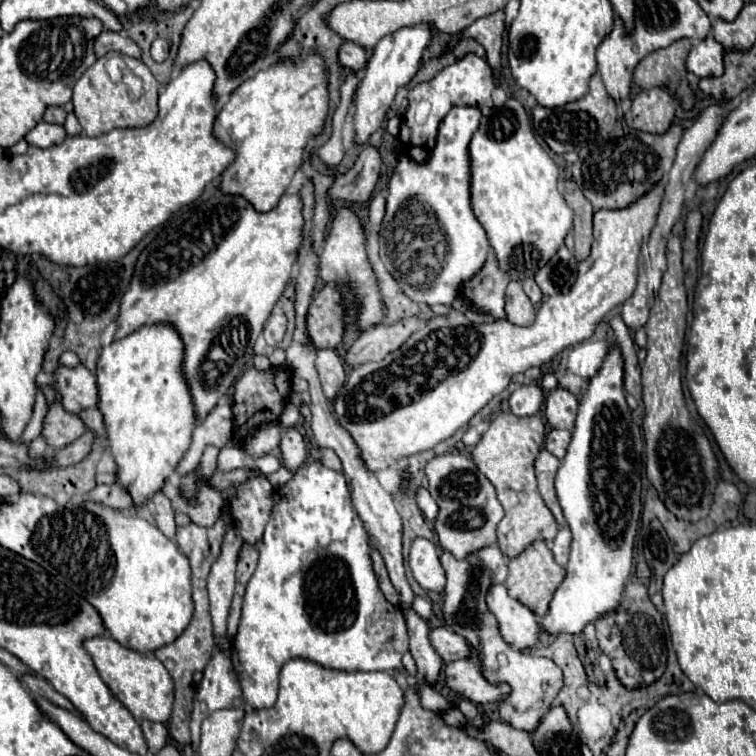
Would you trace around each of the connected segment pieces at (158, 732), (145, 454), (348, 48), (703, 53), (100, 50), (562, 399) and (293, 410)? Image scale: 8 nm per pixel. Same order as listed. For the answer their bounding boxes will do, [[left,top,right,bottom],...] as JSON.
[[140,721,168,755],[98,323,196,505],[340,41,368,71],[686,33,724,77],[94,31,142,59],[546,387,578,429],[279,402,300,427]]

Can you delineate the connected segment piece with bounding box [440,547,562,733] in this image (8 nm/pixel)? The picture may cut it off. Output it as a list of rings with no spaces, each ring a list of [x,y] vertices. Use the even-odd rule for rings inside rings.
[[[486,547],[468,555],[466,559],[454,559],[448,551],[442,551],[440,561],[448,579],[444,587],[444,609],[442,609],[444,627],[462,635],[470,643],[474,655],[478,655],[480,663],[484,665],[488,679],[498,683],[506,681],[512,687],[512,693],[506,697],[506,703],[498,705],[500,717],[516,729],[534,733],[534,725],[538,725],[538,721],[548,713],[554,697],[562,689],[562,671],[554,665],[554,661],[546,657],[534,657],[508,645],[498,631],[496,619],[486,607],[484,599],[488,587],[492,583],[506,581],[508,557],[502,555],[498,547]]]

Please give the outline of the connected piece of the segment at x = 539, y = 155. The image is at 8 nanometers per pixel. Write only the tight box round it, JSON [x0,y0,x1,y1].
[470,97,574,279]

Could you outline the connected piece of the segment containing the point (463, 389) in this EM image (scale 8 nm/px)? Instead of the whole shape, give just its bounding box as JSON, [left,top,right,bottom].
[334,185,662,471]

